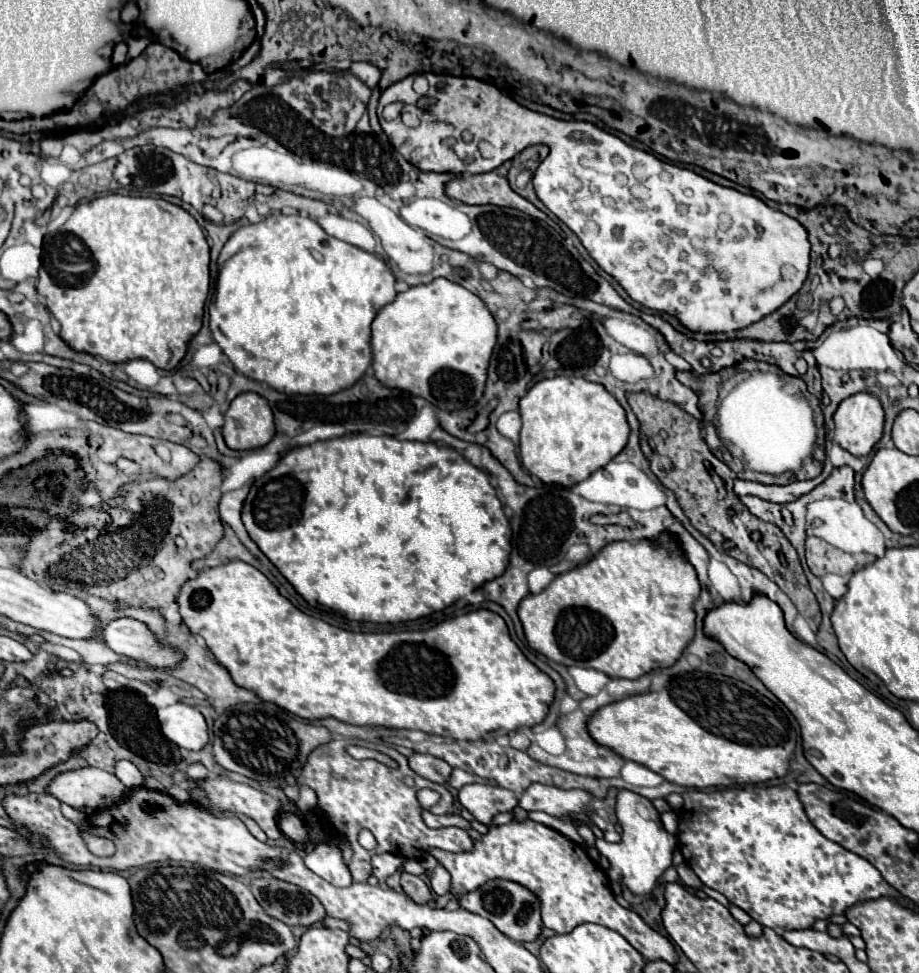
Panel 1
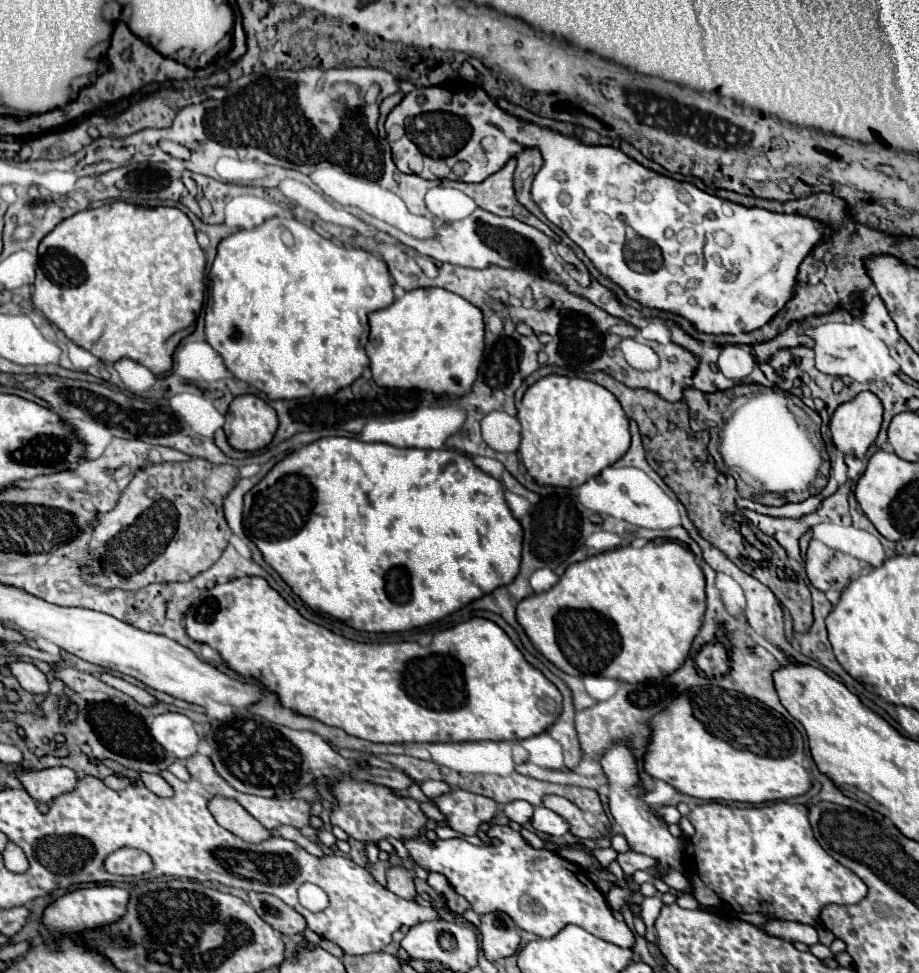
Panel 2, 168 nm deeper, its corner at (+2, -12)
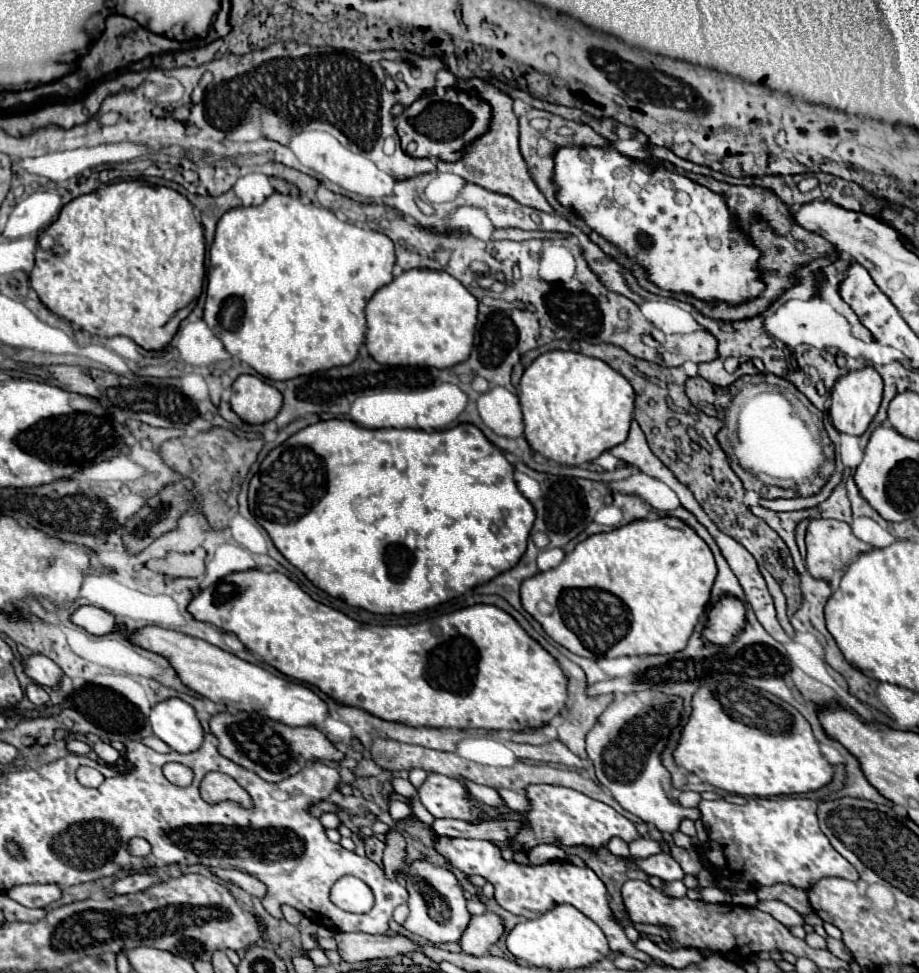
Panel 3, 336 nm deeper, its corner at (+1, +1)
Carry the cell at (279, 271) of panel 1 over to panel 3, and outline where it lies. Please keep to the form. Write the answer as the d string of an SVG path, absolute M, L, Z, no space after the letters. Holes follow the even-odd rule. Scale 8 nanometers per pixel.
M274 193L266 199L266 203L258 207L238 207L230 209L224 213L224 217L218 221L216 227L212 249L209 251L209 263L206 287L206 305L204 305L204 321L210 327L210 331L224 343L226 351L240 359L242 363L250 365L256 369L260 375L272 381L288 381L300 375L310 375L318 371L328 371L332 367L344 367L350 365L358 357L358 349L364 343L364 333L366 333L366 317L364 317L364 307L372 299L372 295L388 285L392 281L392 267L394 267L394 245L392 241L370 229L356 227L352 223L340 221L332 211L324 207L314 207L314 205L302 205L296 197L290 195L280 195Z

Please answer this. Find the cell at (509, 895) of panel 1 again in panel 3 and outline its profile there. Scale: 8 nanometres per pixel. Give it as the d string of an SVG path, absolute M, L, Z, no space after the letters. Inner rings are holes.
M496 913L474 915L460 939L460 947L470 955L484 955L504 935L504 919Z

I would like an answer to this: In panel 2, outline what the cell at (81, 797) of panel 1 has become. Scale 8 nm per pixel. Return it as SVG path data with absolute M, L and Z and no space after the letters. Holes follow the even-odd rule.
M53 766L53 768L43 768L43 770L17 768L15 776L25 786L25 790L37 800L43 812L49 808L49 802L55 796L71 792L77 784L75 772L65 766Z

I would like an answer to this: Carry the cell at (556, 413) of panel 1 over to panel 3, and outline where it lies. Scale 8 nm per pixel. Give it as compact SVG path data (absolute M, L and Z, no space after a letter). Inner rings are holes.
M548 351L522 375L518 399L524 413L524 437L532 451L560 465L584 465L628 437L634 389L610 365L574 351Z

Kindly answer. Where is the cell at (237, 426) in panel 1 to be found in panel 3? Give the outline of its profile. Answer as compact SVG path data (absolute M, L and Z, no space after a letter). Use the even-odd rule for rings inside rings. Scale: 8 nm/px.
M240 375L232 385L230 407L244 423L262 425L278 415L282 395L276 387L254 375Z

